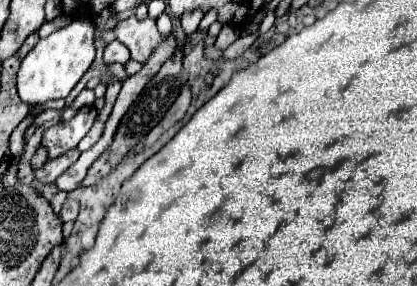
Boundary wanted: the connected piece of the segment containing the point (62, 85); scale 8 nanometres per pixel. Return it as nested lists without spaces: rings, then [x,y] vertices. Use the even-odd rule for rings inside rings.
[[[83,18],[73,20],[71,24],[55,30],[47,38],[41,38],[37,46],[21,60],[21,68],[17,74],[17,92],[21,102],[35,106],[35,104],[67,98],[67,94],[73,90],[79,78],[89,70],[95,58],[93,42],[95,42],[93,24]]]

